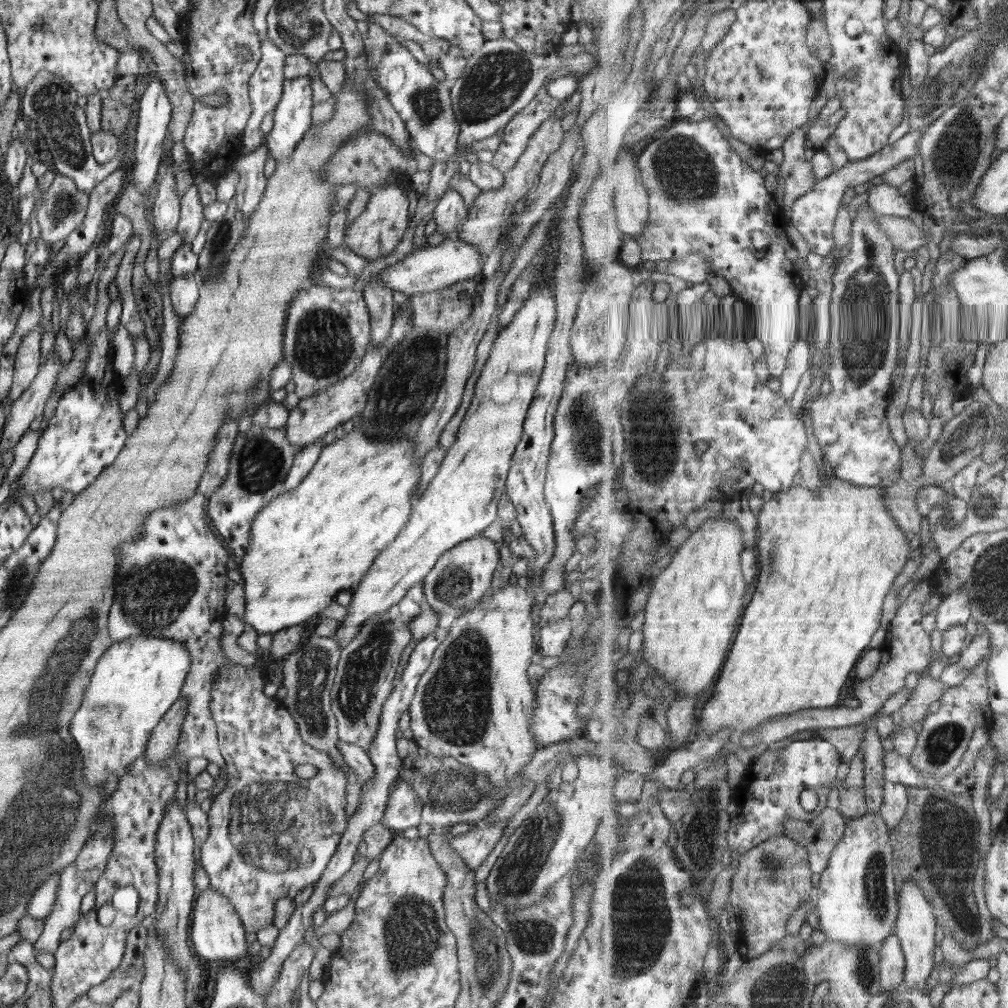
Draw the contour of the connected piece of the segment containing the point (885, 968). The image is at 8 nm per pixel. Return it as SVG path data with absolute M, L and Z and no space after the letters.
M896 933L883 943L882 986L883 990L892 991L907 982L908 959L901 937Z

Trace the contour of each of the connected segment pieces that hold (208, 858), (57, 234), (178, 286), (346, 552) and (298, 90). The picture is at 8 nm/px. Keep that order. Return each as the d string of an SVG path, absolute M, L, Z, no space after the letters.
M241 664L220 665L214 673L214 681L212 681L212 696L210 708L212 708L212 720L216 722L218 728L218 744L220 752L224 759L224 774L226 774L227 782L225 788L213 796L211 808L208 810L209 837L201 849L201 864L208 874L210 881L209 887L220 891L228 897L230 904L235 908L240 918L242 927L246 933L257 933L258 931L275 924L274 922L274 906L277 900L281 898L296 898L303 888L314 884L321 878L327 865L331 862L333 855L339 848L343 833L347 830L349 819L346 815L346 798L347 798L347 778L346 771L338 765L332 763L330 755L326 751L317 751L310 745L306 744L300 736L296 721L292 715L285 709L282 701L276 697L267 697L263 690L266 679L262 676L262 672L254 667L244 667Z
M57 174L37 212L41 239L51 246L79 228L86 216L89 195L76 187L74 179Z
M197 274L176 275L168 286L174 311L180 319L190 315L197 304L199 280Z
M348 428L343 438L327 445L322 450L320 457L318 457L308 475L300 482L300 485L288 491L282 490L280 495L276 496L272 502L256 513L256 517L254 517L254 521L250 525L250 544L244 556L237 560L237 563L240 565L238 569L244 583L244 598L246 599L244 622L248 626L252 626L259 635L273 635L282 629L303 624L308 618L312 618L316 614L321 614L327 605L334 603L340 591L356 591L364 574L372 567L374 559L376 559L380 552L384 551L384 548L388 547L394 541L408 522L412 510L412 502L410 501L412 500L412 491L422 476L421 465L416 462L415 452L412 452L412 448L415 445L410 440L397 441L396 443L374 441L373 439L368 439L363 434L364 432L358 432L358 430L357 428Z
M309 76L292 78L292 80L286 79L284 82L280 103L274 111L273 128L266 135L269 156L275 158L277 162L286 160L296 150L296 144L304 138L304 134L308 132L308 128L312 125L314 102L312 101L311 85L312 82Z

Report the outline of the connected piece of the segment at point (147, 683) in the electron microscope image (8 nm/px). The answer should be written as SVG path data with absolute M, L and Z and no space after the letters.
M130 636L126 640L112 643L96 663L90 682L84 691L82 704L70 721L70 734L76 740L84 762L84 779L87 786L102 792L108 776L122 776L130 764L147 749L154 727L166 711L180 698L186 675L190 669L190 654L186 648L168 638L160 636Z

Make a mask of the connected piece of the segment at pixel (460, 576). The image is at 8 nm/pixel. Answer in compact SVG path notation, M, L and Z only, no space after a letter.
M485 532L450 548L440 556L435 567L423 579L423 594L426 595L427 604L439 613L442 610L441 601L449 601L456 608L474 604L490 590L498 561L498 543L488 539Z

